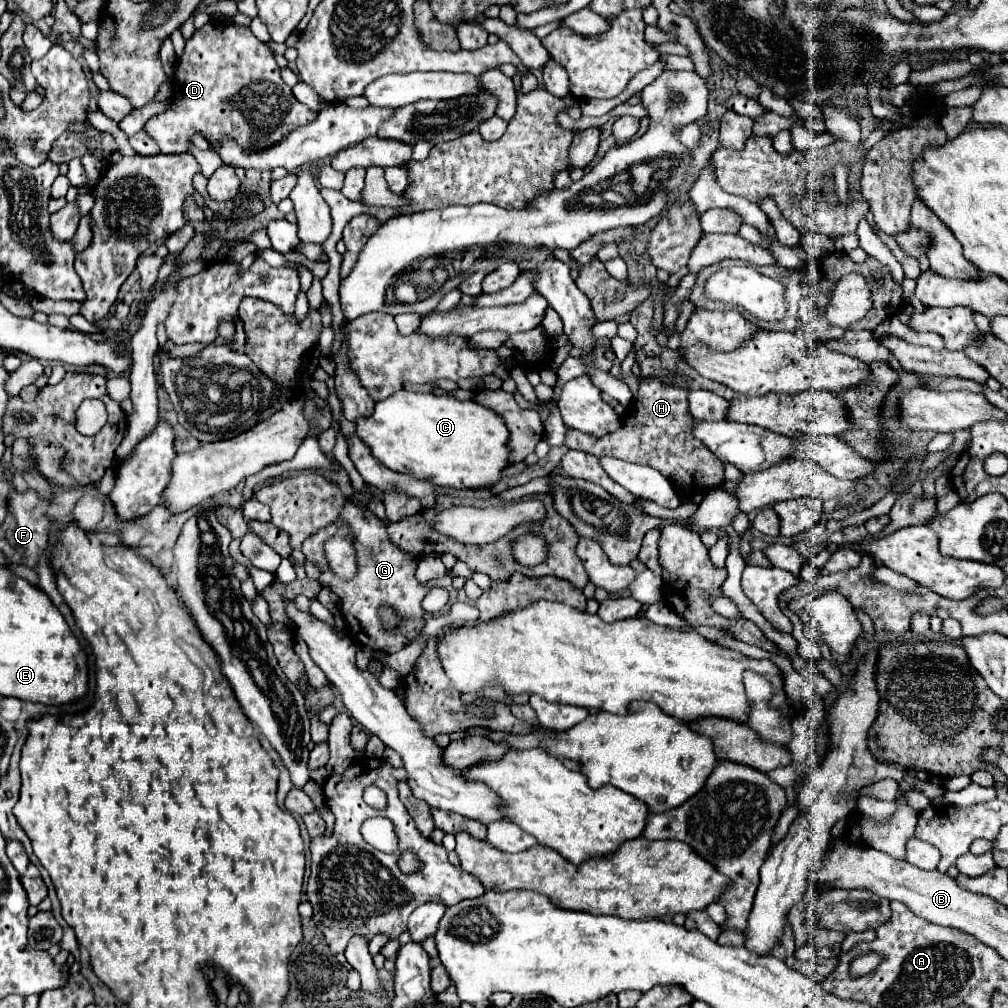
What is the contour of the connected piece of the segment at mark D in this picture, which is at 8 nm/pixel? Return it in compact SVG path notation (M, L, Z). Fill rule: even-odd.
M206 23L202 29L194 31L194 35L186 41L184 55L174 71L174 99L168 111L154 115L146 125L144 131L154 137L162 153L182 153L186 151L186 143L196 131L202 131L202 135L208 141L214 141L214 137L234 137L236 141L242 141L246 149L262 149L266 145L272 145L288 133L290 129L296 129L298 125L306 125L314 121L316 111L310 111L306 105L298 103L292 97L292 91L288 85L280 79L280 67L272 51L258 41L250 27L244 25L228 25L228 23Z

